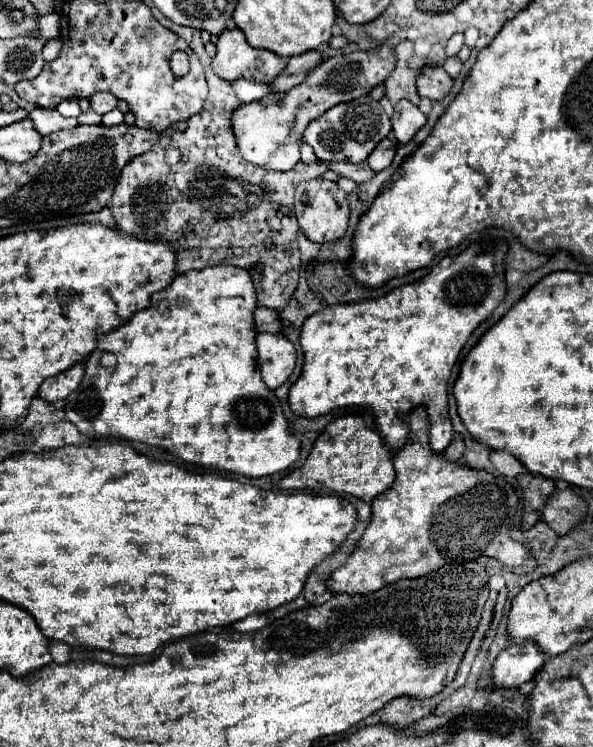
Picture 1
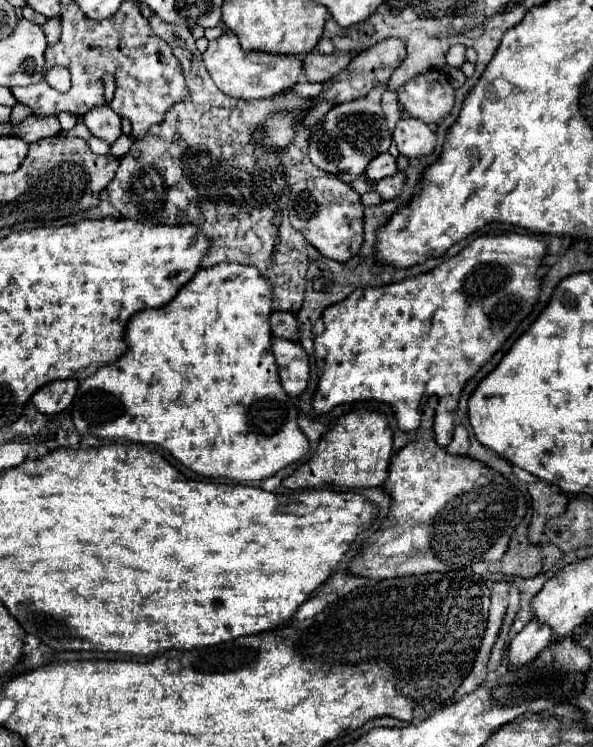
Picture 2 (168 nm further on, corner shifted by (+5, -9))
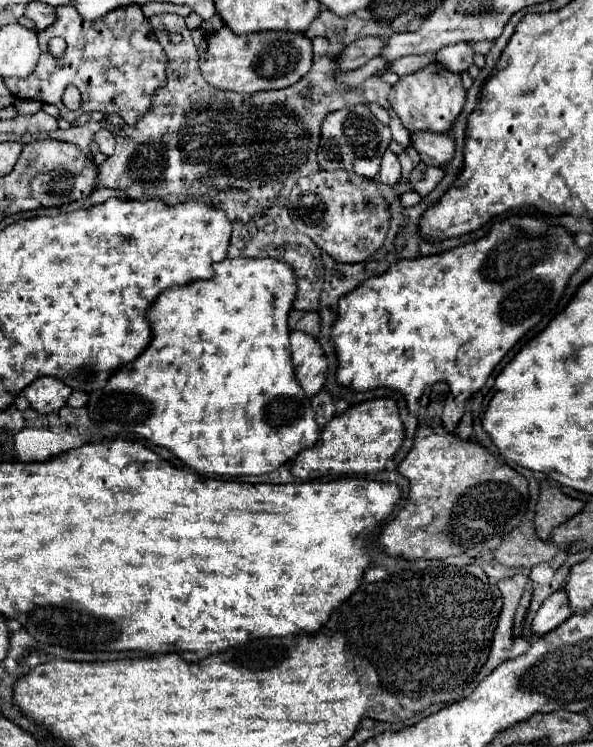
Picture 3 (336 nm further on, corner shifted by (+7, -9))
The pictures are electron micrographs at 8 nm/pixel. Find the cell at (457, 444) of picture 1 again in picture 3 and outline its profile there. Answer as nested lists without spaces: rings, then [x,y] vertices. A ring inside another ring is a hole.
[[[464,413],[464,417],[460,419],[456,431],[454,431],[460,439],[470,439],[472,435],[472,413]]]

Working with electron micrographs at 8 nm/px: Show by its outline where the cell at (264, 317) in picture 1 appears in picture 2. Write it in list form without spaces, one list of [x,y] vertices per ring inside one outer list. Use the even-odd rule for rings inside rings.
[[[274,311],[270,317],[272,333],[274,337],[284,337],[284,339],[298,339],[298,321],[294,313],[286,311]]]

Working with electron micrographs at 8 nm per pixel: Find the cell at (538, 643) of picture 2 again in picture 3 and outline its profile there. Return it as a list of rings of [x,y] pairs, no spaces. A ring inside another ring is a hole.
[[[560,589],[540,605],[540,609],[532,621],[532,633],[536,637],[542,637],[542,635],[550,633],[552,629],[556,629],[558,625],[562,625],[570,615],[572,615],[572,611],[568,609],[566,595]]]

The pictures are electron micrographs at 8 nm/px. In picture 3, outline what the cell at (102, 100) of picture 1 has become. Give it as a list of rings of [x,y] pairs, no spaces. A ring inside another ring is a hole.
[[[102,127],[98,133],[96,133],[96,139],[94,139],[96,143],[98,143],[98,147],[100,147],[100,151],[104,153],[104,155],[112,155],[114,153],[114,135],[112,135],[112,131],[108,129],[108,127]]]

